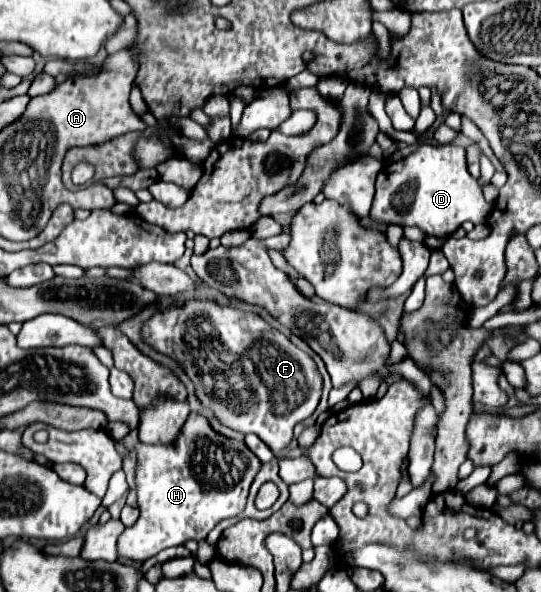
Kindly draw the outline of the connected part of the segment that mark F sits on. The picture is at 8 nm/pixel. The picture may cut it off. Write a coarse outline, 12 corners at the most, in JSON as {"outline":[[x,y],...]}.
{"outline":[[213,299],[151,315],[221,425],[273,453],[319,405],[315,361]]}

